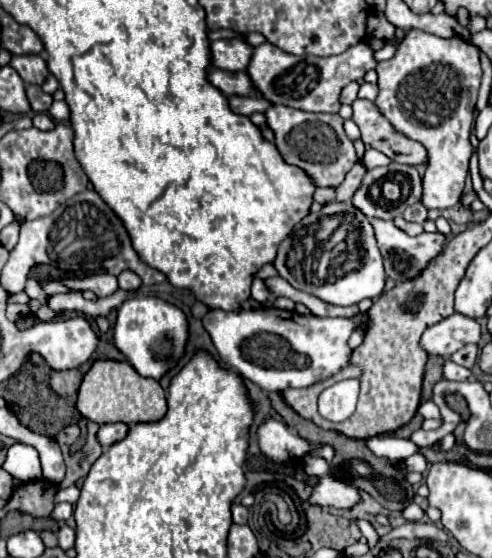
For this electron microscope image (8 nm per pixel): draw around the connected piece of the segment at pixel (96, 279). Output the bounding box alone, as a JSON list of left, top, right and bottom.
[62,273,118,297]

